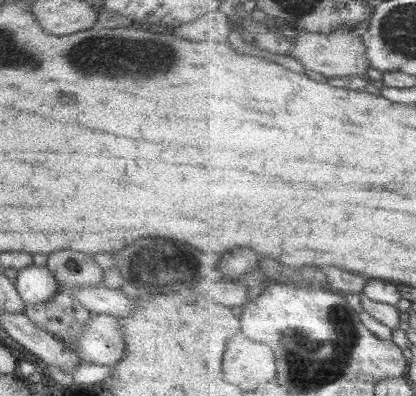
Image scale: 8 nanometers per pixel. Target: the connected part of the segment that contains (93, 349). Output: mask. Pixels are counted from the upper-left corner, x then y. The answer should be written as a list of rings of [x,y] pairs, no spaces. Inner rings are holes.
[[[93,313],[86,329],[75,343],[81,362],[115,367],[126,353],[126,342],[119,318]]]

